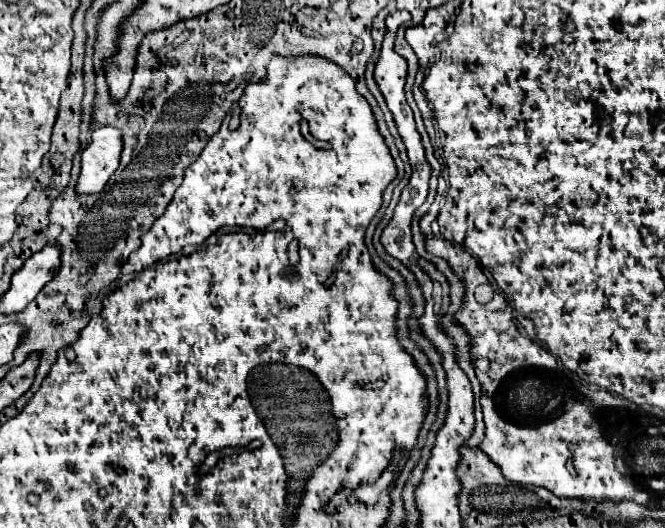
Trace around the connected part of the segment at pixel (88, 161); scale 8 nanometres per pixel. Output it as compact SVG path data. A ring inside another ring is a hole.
M103 126L91 134L91 144L81 154L79 194L99 194L119 166L123 138L119 128Z

